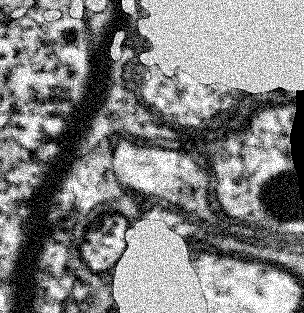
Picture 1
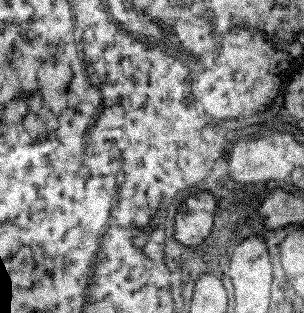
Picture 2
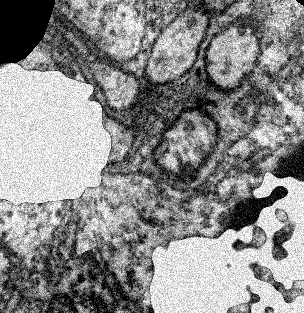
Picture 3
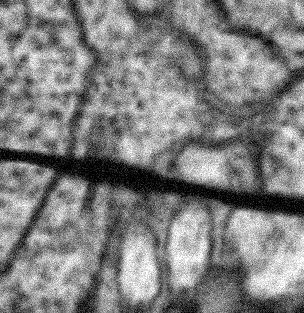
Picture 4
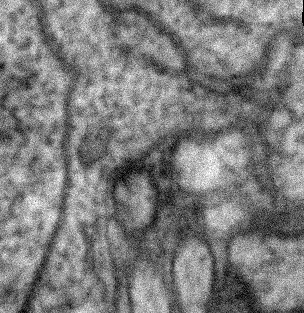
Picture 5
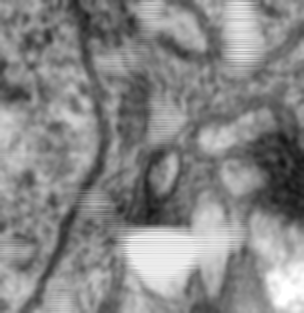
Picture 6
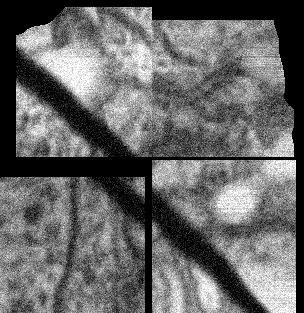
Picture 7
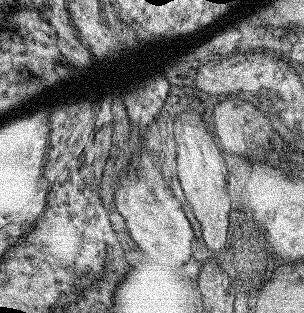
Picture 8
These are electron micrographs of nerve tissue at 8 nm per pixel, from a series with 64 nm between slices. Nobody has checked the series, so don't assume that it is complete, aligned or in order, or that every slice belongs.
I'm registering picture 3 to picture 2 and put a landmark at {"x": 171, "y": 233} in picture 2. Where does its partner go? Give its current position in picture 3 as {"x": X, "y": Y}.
{"x": 224, "y": 145}

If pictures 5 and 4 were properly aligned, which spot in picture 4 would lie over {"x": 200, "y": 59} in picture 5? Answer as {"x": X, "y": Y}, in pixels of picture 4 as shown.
{"x": 220, "y": 67}

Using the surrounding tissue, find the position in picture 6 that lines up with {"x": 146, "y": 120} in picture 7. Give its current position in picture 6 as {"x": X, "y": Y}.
{"x": 189, "y": 95}

